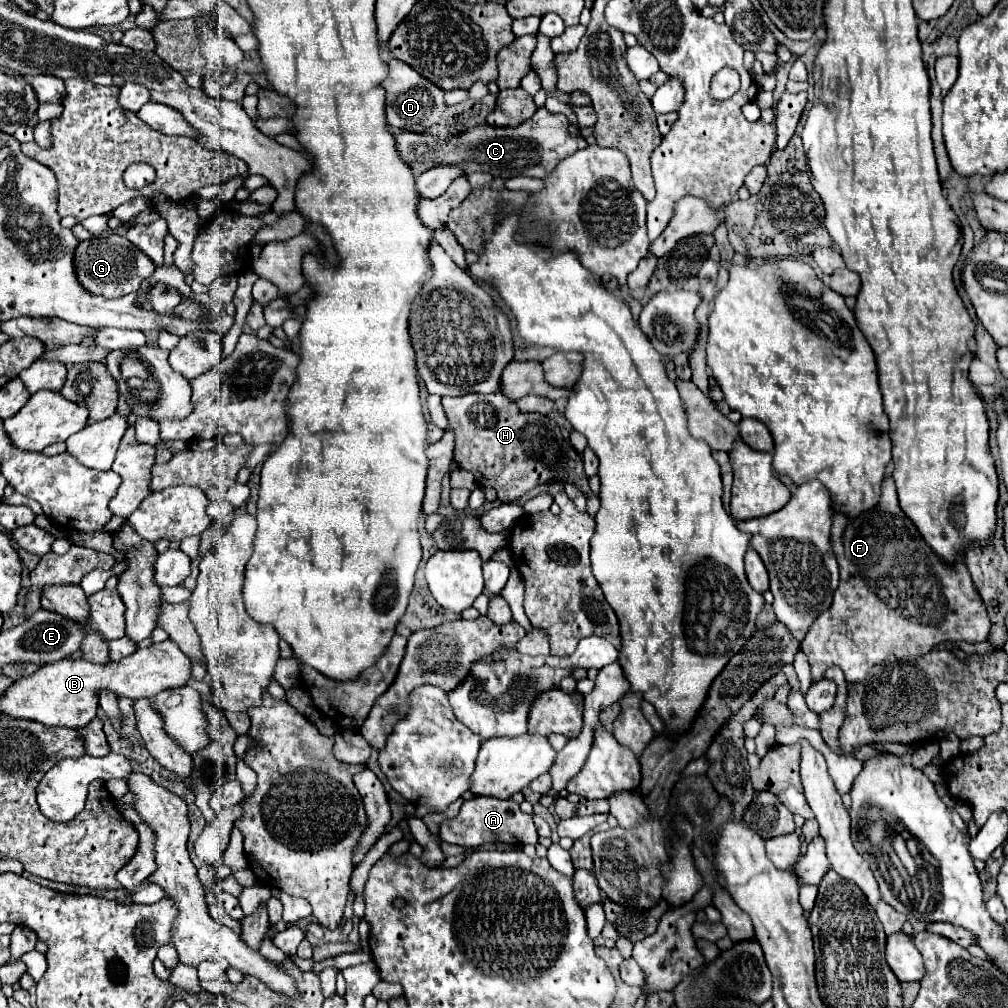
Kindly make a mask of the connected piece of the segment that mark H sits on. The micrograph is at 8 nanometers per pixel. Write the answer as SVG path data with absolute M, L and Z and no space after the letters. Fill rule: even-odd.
M465 394L443 398L443 408L449 426L457 430L457 466L471 472L479 486L493 486L499 502L511 504L537 486L567 482L587 496L586 510L595 517L600 499L589 490L583 460L561 436L555 420L543 414L523 414L517 410L515 402L505 400L501 394Z

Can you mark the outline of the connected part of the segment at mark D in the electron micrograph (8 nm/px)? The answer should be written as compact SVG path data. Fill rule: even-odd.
M397 58L389 60L389 78L385 80L385 90L387 90L387 122L399 130L407 132L419 132L423 134L429 130L433 124L441 122L447 104L445 104L445 90L433 84L431 80L425 80L419 72L415 72L407 62L401 62Z

